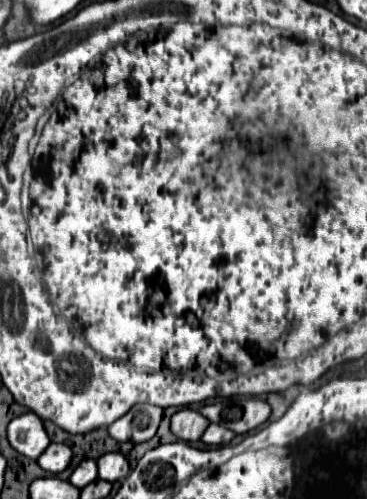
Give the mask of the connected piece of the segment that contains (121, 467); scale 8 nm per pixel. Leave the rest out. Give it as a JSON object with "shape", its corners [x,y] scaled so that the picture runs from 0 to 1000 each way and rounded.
{"shape":[[[289,908],[267,924],[267,956],[283,964],[322,964],[349,952],[354,932],[332,908]]]}

